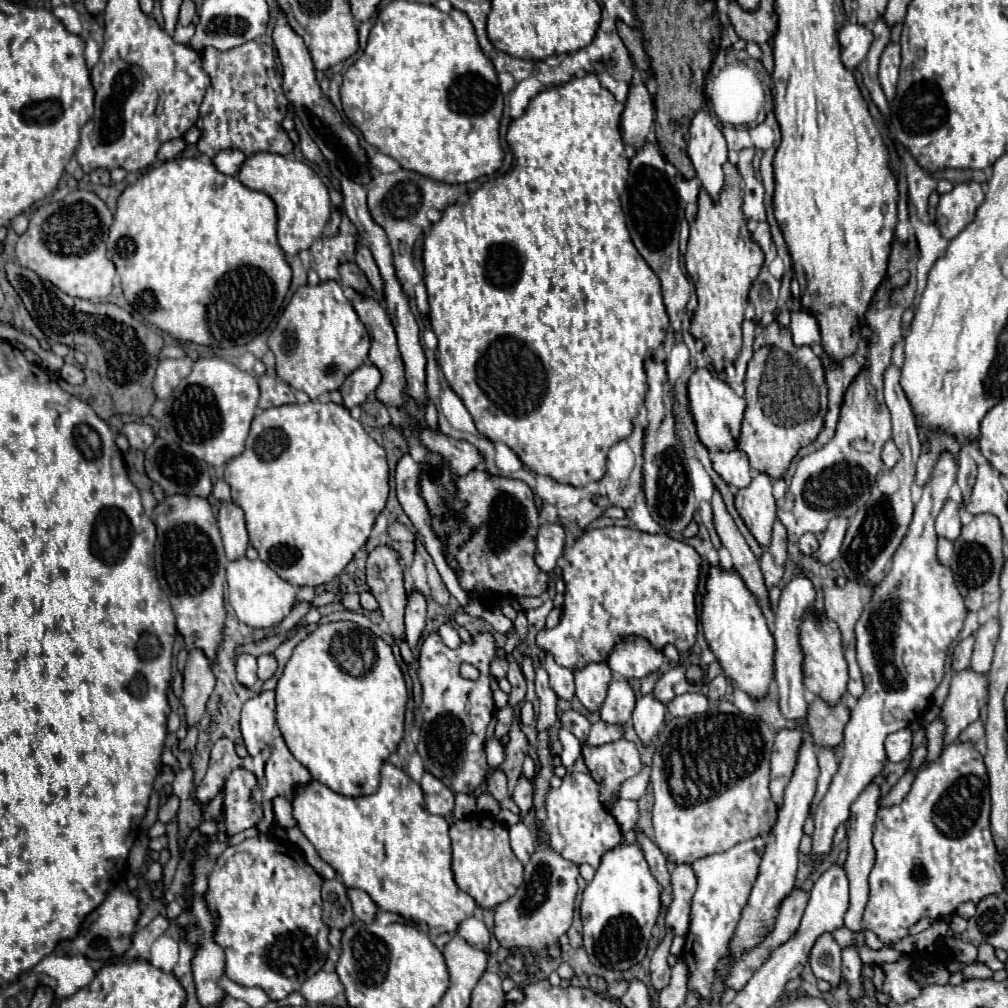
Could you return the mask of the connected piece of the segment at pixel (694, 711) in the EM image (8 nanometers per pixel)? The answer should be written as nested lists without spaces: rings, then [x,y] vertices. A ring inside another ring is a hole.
[[[685,693],[677,695],[673,701],[667,703],[667,709],[673,717],[687,717],[687,715],[701,715],[709,707],[709,701],[701,693]]]

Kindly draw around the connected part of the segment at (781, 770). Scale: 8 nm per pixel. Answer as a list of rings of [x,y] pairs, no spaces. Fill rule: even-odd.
[[[781,729],[775,737],[775,745],[771,753],[771,785],[769,787],[777,807],[783,801],[783,791],[787,783],[791,781],[801,743],[803,743],[801,729]]]

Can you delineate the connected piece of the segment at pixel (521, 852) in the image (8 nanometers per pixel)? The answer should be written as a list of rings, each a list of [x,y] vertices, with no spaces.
[[[521,821],[517,825],[509,827],[509,835],[511,835],[511,849],[513,849],[515,857],[521,863],[527,863],[535,851],[535,837]]]

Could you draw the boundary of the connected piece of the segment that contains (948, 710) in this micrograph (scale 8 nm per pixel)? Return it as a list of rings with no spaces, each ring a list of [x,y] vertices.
[[[961,671],[953,675],[949,695],[941,707],[941,717],[945,723],[943,743],[949,745],[957,741],[959,733],[973,721],[979,719],[981,709],[987,703],[987,677],[975,671]]]

